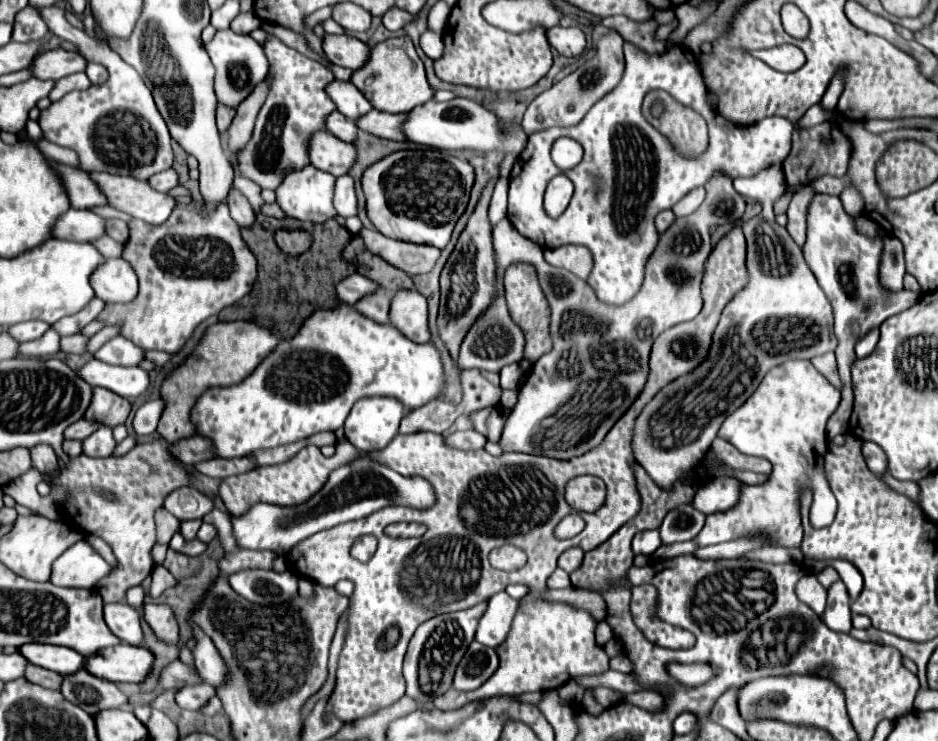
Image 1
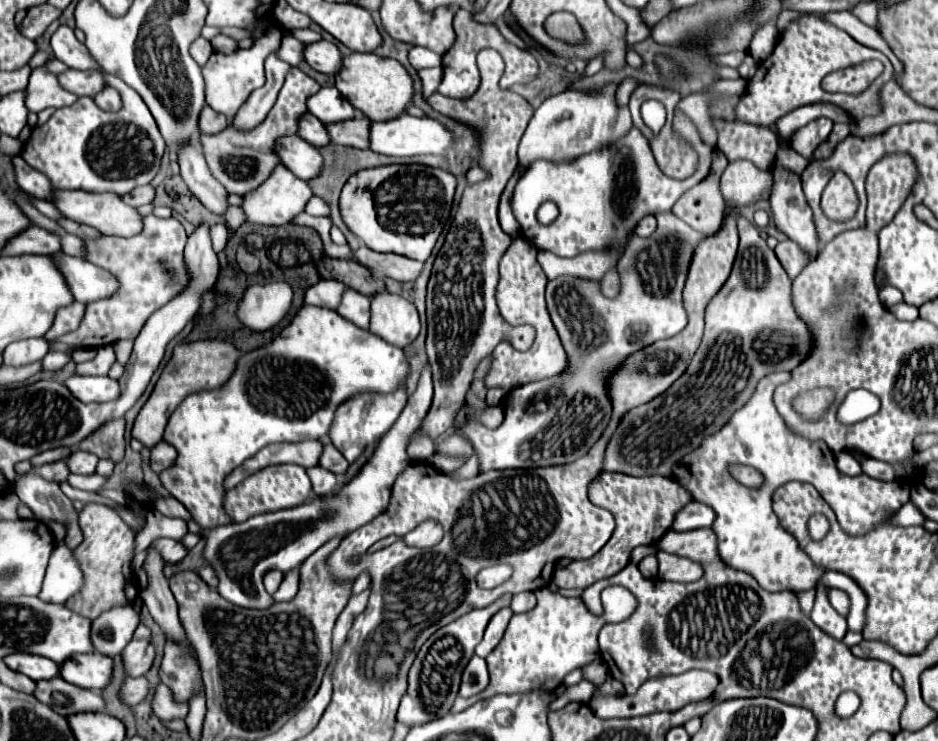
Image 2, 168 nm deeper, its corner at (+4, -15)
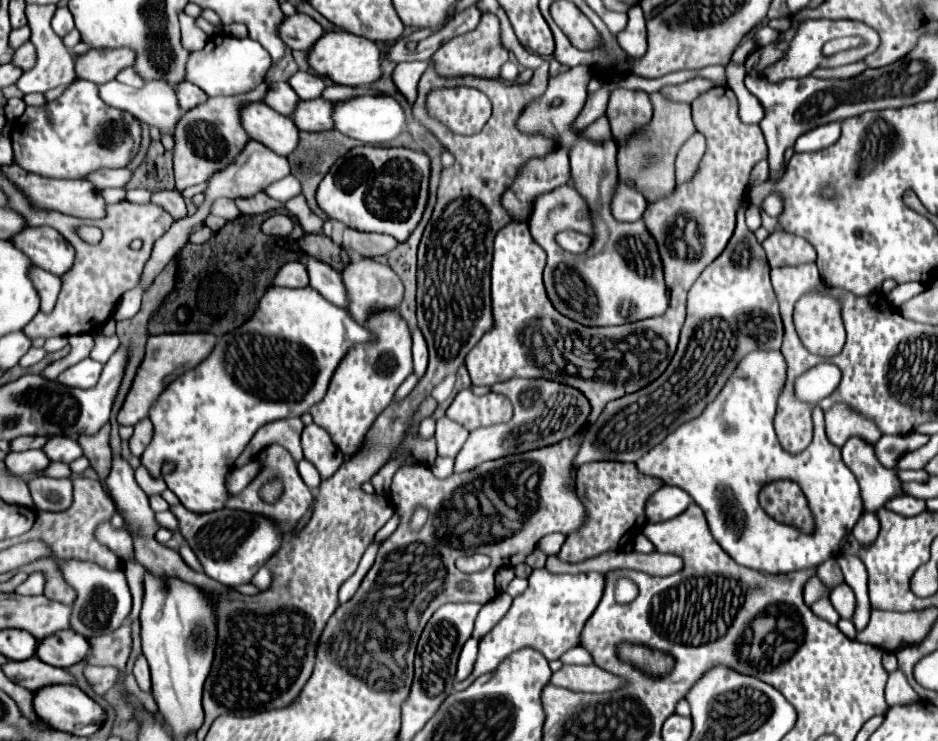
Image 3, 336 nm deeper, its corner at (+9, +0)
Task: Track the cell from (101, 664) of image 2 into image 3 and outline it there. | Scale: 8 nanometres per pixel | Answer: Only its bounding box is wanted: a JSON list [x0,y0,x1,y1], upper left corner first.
[37,630,89,668]

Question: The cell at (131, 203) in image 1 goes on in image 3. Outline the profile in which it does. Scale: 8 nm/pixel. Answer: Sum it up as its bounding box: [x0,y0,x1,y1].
[3,164,107,218]

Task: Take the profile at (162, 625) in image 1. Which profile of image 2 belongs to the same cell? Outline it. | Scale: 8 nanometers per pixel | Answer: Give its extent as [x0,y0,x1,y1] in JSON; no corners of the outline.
[122,625,154,677]

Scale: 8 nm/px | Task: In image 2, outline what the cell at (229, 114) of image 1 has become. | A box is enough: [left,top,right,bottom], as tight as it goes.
[198,105,228,135]

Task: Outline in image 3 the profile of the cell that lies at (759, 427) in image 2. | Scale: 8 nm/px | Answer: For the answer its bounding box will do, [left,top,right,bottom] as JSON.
[637,352,863,574]

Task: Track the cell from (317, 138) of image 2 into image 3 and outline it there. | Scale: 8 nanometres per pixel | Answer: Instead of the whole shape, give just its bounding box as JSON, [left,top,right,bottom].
[265,82,299,116]

